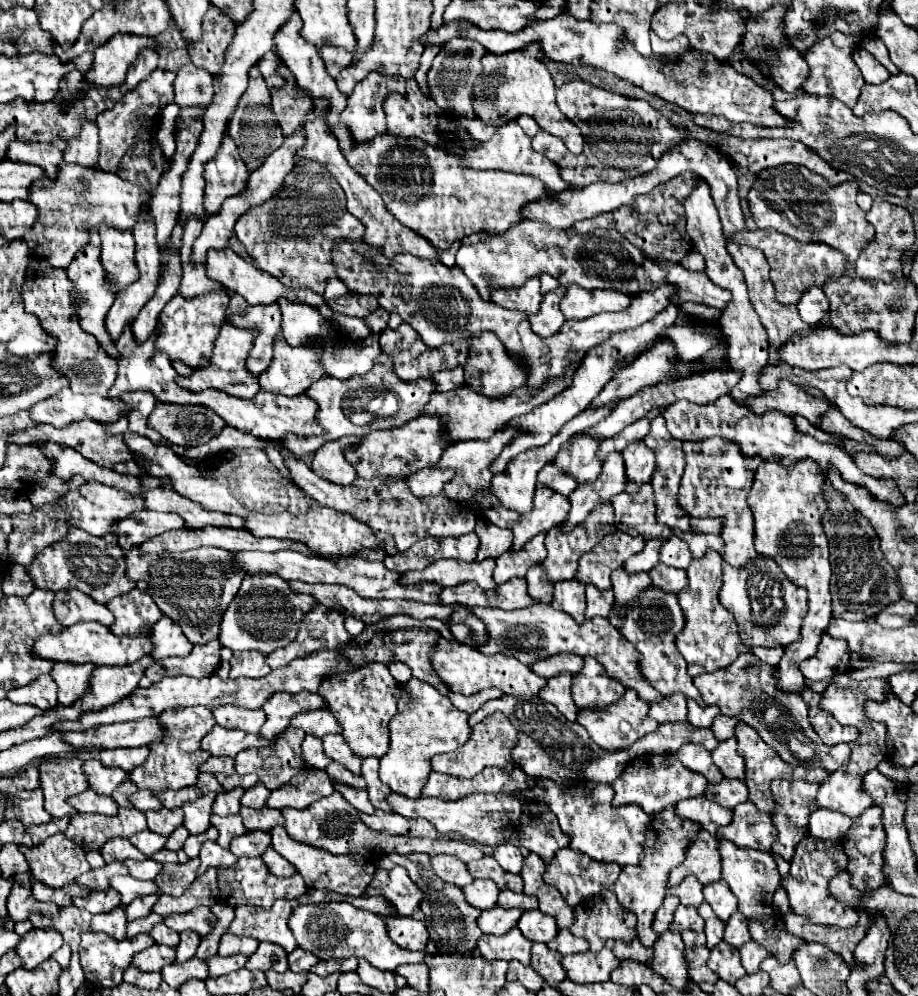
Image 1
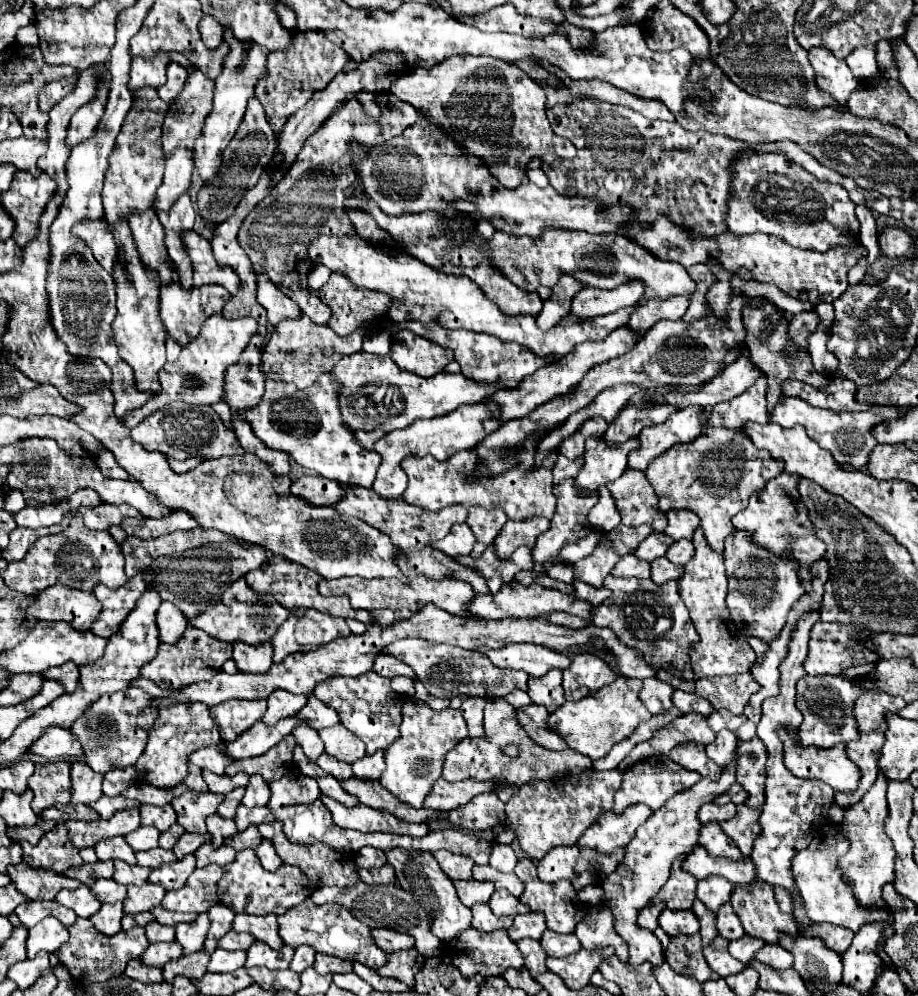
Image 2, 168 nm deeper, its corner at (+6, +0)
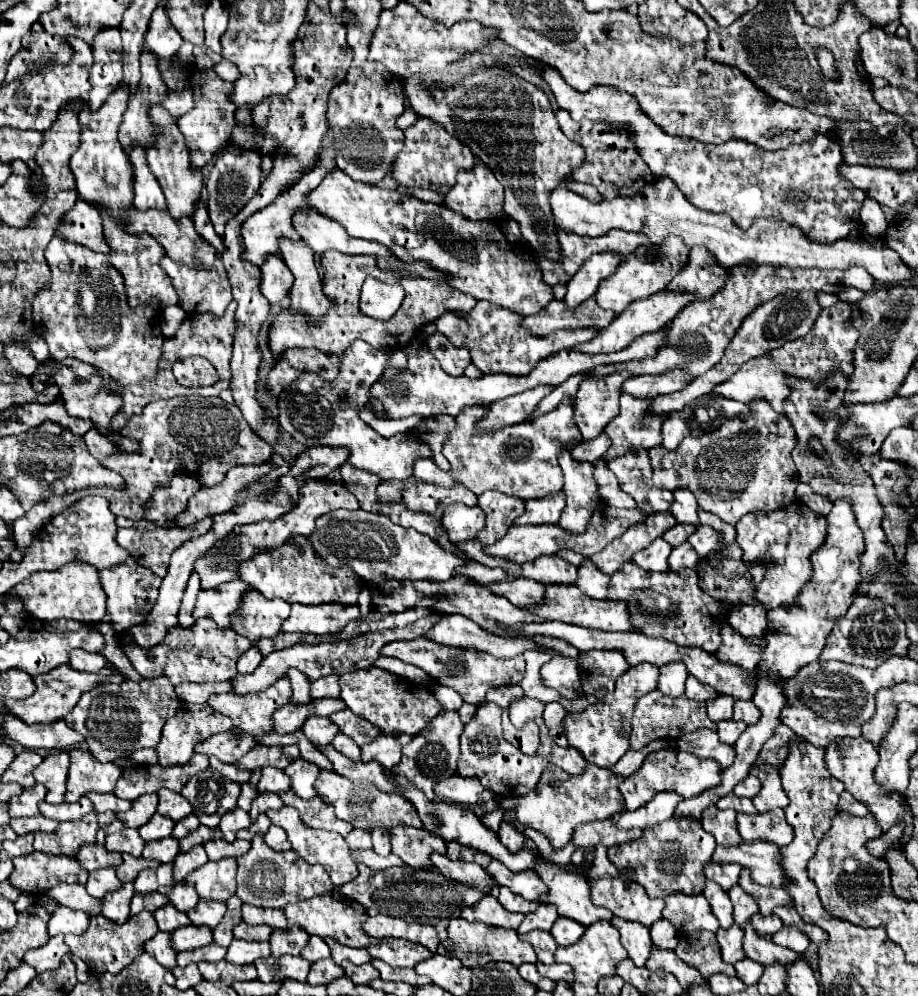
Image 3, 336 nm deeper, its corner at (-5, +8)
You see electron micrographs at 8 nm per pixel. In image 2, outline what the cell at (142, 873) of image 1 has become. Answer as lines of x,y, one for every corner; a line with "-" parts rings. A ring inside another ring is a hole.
114,860
114,866
116,866
116,872
114,872
112,880
118,882
118,884
124,884
124,886
128,886
128,884
142,886
142,882
146,882
148,876
150,876
150,872
152,872
152,868
130,866
130,864
118,862
118,860

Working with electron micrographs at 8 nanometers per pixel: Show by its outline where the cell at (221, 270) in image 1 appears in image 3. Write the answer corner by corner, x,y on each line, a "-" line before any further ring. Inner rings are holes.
131,210
127,214
127,224
129,224
129,232
133,232
133,234
141,234
141,232
151,234
165,248
167,256
173,258
175,262
181,262
181,264
193,266
193,268
209,268
217,260
217,250
213,250
213,246
209,246
209,242
205,242
197,234
191,218
181,218
177,222
177,220
173,220
169,216
169,212
159,212
159,210
139,212
139,210

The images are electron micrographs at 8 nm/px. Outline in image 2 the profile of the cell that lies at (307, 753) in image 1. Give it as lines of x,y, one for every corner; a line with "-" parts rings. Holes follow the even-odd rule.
300,724
292,730
292,736
296,738
296,742
302,746
304,754
310,758
310,760
316,760
322,752
324,752
324,746
322,746
322,740
318,736
318,732
314,728
310,728
308,724

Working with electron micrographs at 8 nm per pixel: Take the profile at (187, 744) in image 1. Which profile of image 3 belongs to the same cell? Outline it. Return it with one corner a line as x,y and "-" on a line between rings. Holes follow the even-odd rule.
183,704
177,714
173,718
169,718
163,726
163,734
161,734
161,742
157,744
157,756
159,756
159,766
161,768
169,768
169,766
177,766
177,764
185,764
191,760
195,746
207,738
211,738
213,734
219,734
223,730
233,728
233,720
225,718
223,714
215,712
209,704

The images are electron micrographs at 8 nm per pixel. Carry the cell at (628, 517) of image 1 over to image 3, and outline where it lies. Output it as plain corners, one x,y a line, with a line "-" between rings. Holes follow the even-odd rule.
629,450
627,454
607,462
617,476
621,490
625,490
645,514
667,512
673,504
673,494
661,490
651,480
651,462
647,450

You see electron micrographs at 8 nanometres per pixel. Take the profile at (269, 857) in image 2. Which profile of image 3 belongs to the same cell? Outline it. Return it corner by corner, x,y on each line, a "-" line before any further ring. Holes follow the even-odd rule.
271,826
265,834
265,842
269,844
269,848
277,850
277,852
285,852
285,850
291,850
291,844
287,840
287,834
283,828
279,826

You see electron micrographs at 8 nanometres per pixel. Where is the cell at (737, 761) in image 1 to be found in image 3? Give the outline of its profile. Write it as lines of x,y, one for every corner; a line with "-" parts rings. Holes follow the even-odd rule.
725,720
725,722
719,722
717,724
717,734
721,738
721,742
725,744
733,744
741,732
747,728
745,722
735,722
735,720

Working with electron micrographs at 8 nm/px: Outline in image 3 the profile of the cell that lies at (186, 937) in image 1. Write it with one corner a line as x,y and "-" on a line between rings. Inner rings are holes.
199,900
197,910
187,912
193,926
209,926
211,930
215,930
215,926
221,922
223,914
225,902
203,902
203,900

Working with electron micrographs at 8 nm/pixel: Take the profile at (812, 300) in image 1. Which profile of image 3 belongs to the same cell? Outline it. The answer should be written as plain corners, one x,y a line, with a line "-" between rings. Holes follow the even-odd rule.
837,302
835,306
825,308
821,312
821,318
817,318
817,322
813,324
813,330
809,330
805,338
787,342
785,346
771,350
769,354
763,354
761,358
753,358
745,362
745,366
741,366
737,374
733,374
733,378
719,384
713,394
721,394
725,398
739,400
745,404
751,402
753,398
765,398
769,400
773,410
785,414
781,408
781,402
789,396
785,374
793,374
797,378
809,378
809,380
819,382
831,370
841,368
849,376
853,372
853,348
857,344
857,336
859,332
851,326
849,318
845,316
845,302

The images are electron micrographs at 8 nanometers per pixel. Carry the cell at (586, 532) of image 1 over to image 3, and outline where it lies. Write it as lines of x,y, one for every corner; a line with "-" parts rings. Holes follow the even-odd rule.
569,450
559,456
559,466
565,476
563,494
567,498
567,506
557,526
569,530
571,534
581,534
585,532
593,510
601,500
599,486
593,476
595,468
589,462
575,462

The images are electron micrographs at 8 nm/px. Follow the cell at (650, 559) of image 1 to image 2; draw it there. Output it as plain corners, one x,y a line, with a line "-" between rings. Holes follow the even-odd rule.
652,532
652,534
638,546
636,554
638,554
638,558
642,558
642,560
646,560
646,562
652,562
652,560
664,556
666,550
668,550
672,544
674,544
674,540
672,540
670,536
660,534
660,532

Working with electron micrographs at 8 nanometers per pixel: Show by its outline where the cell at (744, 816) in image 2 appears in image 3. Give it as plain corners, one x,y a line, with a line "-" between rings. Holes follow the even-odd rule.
769,810
765,814
737,814
737,828
743,842
773,842
785,846
793,838
793,828
785,822
783,810

